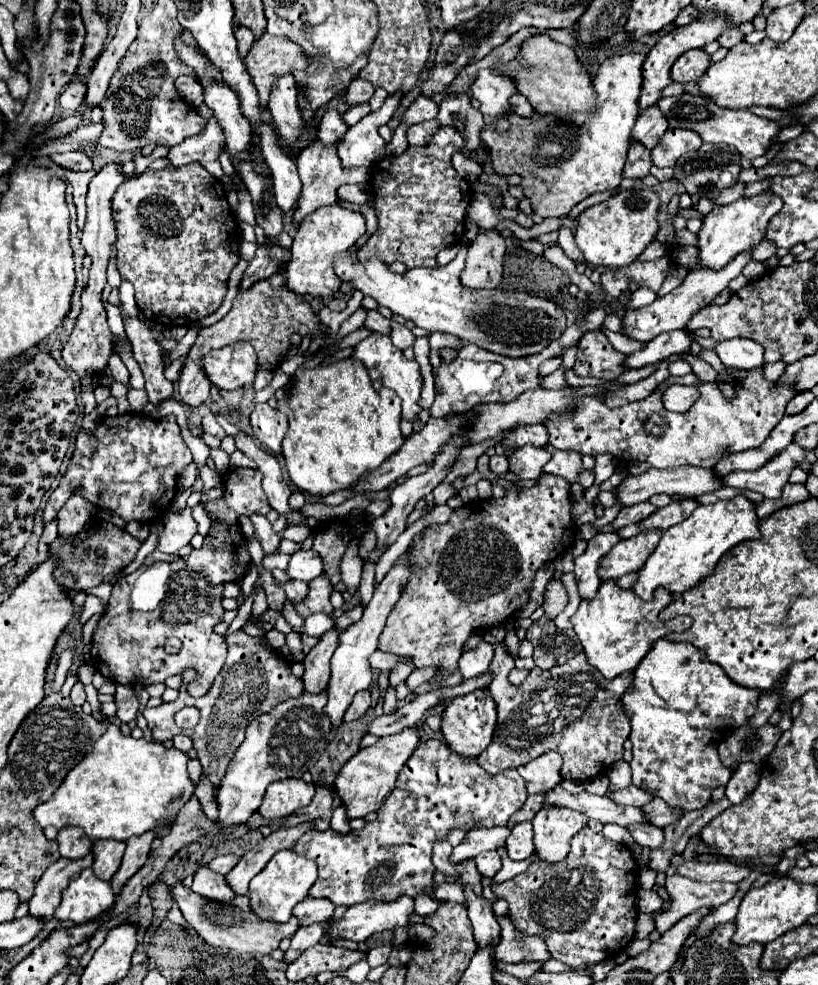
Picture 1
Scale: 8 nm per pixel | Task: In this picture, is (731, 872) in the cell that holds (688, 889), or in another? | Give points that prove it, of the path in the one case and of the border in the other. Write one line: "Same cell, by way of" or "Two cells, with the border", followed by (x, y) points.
Two cells, with the border (676, 875), (685, 876), (686, 878), (691, 878), (692, 880), (699, 880), (700, 882), (707, 883), (717, 881), (738, 883)

